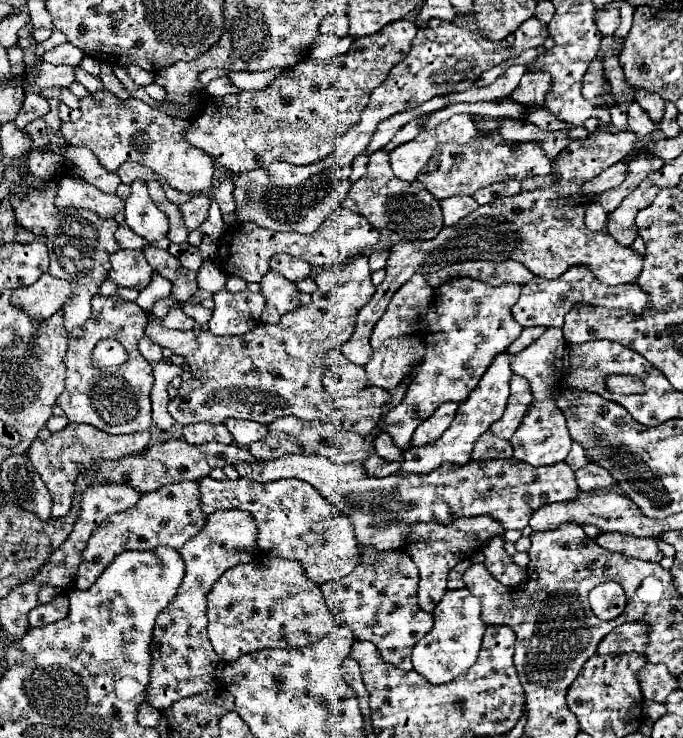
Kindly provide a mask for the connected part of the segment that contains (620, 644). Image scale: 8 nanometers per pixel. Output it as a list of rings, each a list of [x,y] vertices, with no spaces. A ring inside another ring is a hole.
[[[626,622],[614,628],[598,644],[598,654],[624,654],[624,652],[644,652],[648,646],[650,628],[646,622]]]

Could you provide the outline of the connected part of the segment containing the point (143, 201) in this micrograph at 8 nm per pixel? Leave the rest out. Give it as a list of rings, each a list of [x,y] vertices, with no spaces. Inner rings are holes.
[[[136,180],[132,184],[132,192],[126,200],[126,224],[138,234],[144,234],[146,230],[150,230],[150,240],[158,238],[158,234],[164,236],[164,232],[168,230],[166,214],[152,202],[152,198],[146,190],[146,184],[142,180]],[[150,222],[152,222],[152,228],[140,226],[140,224],[150,224]],[[156,222],[162,222],[162,232],[158,232],[158,228],[154,228]]]

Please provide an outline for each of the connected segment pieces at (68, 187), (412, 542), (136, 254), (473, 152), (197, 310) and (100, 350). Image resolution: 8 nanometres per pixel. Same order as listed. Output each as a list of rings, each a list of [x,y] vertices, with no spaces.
[[[70,174],[62,178],[60,190],[56,196],[56,206],[60,210],[66,208],[88,208],[100,214],[102,218],[112,218],[122,210],[122,200],[118,196],[110,196],[100,192],[96,186],[88,184],[84,178]]]
[[[472,516],[462,518],[454,524],[440,524],[440,522],[414,522],[402,546],[402,552],[408,554],[420,570],[420,586],[418,586],[418,606],[424,612],[432,612],[440,598],[446,592],[446,576],[448,572],[460,562],[472,558],[476,552],[482,550],[494,536],[502,536],[504,528],[492,516]]]
[[[120,250],[116,254],[112,254],[110,258],[110,272],[108,272],[108,280],[112,280],[114,284],[118,284],[120,288],[136,288],[136,290],[142,290],[150,284],[152,280],[152,274],[154,274],[154,268],[146,262],[142,250]]]
[[[484,138],[484,142],[474,142],[468,146],[442,146],[442,152],[432,156],[428,170],[420,172],[420,182],[430,194],[438,200],[450,198],[456,194],[472,196],[476,190],[508,182],[508,180],[526,180],[532,176],[546,176],[552,170],[552,160],[546,158],[544,150],[536,142],[516,142],[496,138]]]
[[[186,302],[186,304],[182,304],[182,310],[184,310],[190,318],[194,318],[198,324],[206,324],[206,322],[212,318],[212,310],[204,308],[202,304],[192,304],[192,302]]]
[[[102,340],[94,348],[94,366],[116,366],[128,360],[126,350],[116,340]]]

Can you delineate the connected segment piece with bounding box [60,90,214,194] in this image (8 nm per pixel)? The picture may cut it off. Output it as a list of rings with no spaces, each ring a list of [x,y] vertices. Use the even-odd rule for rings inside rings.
[[[108,90],[88,92],[88,96],[80,98],[82,116],[78,122],[62,122],[60,134],[72,146],[86,146],[94,152],[100,164],[108,172],[116,172],[116,168],[128,160],[148,166],[154,174],[164,178],[168,186],[186,194],[198,194],[210,188],[212,182],[212,158],[204,154],[204,150],[194,148],[186,142],[184,130],[190,126],[188,120],[170,118],[166,112],[148,106],[142,100],[128,98],[118,100]]]

